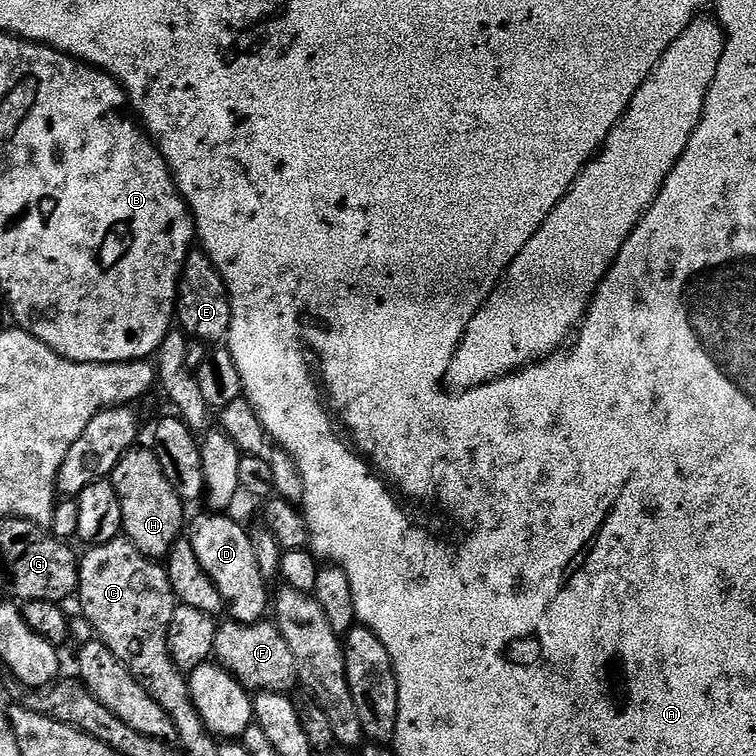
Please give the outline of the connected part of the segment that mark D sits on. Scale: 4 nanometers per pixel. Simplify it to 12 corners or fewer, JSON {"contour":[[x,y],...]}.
{"contour":[[191,517],[186,538],[237,624],[270,612],[249,529]]}

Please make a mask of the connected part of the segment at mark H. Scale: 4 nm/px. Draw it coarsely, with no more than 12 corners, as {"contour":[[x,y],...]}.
{"contour":[[151,447],[132,448],[110,482],[123,535],[163,561],[186,504]]}

